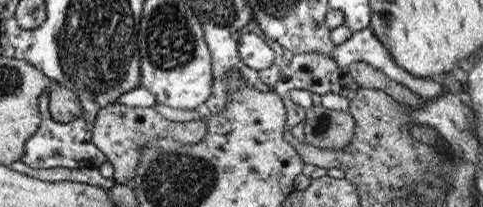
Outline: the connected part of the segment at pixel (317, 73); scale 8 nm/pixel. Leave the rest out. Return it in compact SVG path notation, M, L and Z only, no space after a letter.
M310 52L293 54L292 60L280 72L274 91L282 98L286 96L288 91L292 91L292 89L305 89L306 91L311 91L312 94L317 93L320 96L326 93L336 93L352 101L360 85L348 74L348 67L338 66L338 62L336 62L336 58L332 56L332 53L318 54L318 52Z

